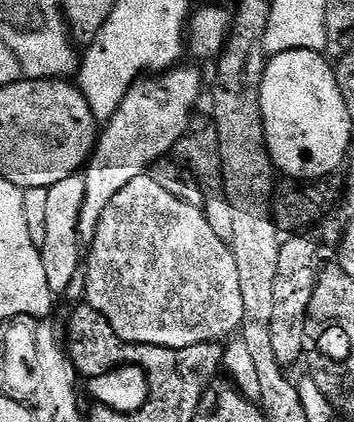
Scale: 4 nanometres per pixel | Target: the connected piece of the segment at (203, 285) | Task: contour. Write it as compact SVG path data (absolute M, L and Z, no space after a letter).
M145 174L134 178L130 186L122 186L118 194L106 206L102 218L98 222L98 230L90 242L89 250L86 252L86 268L88 264L88 277L84 280L84 292L86 302L94 310L98 310L108 321L110 326L118 334L120 340L127 344L149 344L151 348L185 348L195 344L211 344L223 341L223 336L228 336L232 331L240 328L244 315L242 314L242 290L238 286L238 262L231 247L226 243L225 237L214 234L213 227L207 221L203 208L186 206L186 202L178 202L174 194L162 190L158 182L154 182L151 174Z

